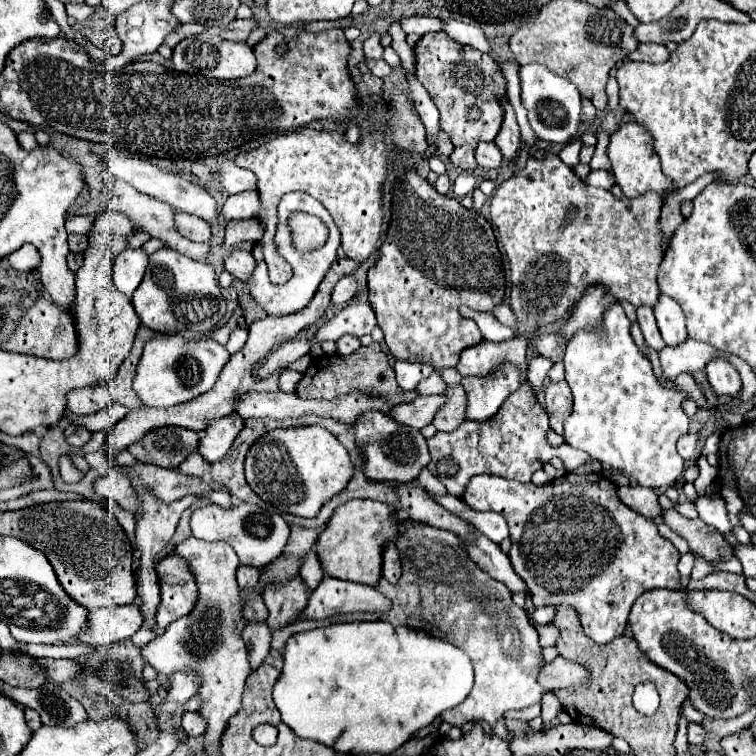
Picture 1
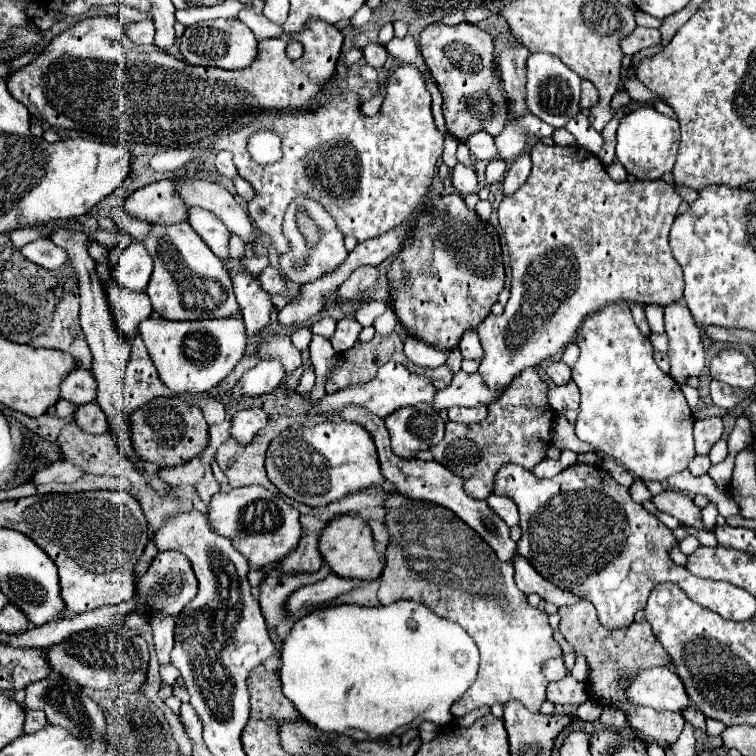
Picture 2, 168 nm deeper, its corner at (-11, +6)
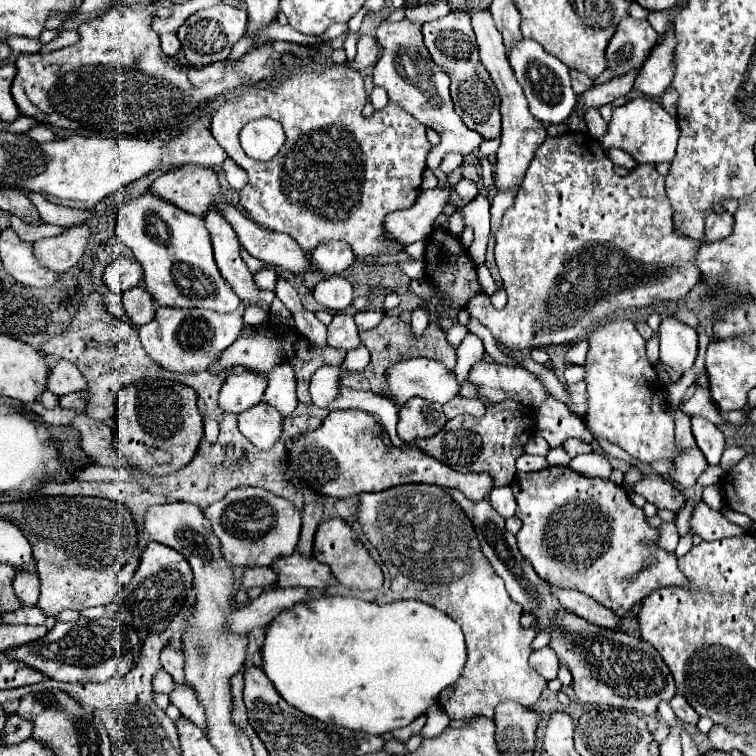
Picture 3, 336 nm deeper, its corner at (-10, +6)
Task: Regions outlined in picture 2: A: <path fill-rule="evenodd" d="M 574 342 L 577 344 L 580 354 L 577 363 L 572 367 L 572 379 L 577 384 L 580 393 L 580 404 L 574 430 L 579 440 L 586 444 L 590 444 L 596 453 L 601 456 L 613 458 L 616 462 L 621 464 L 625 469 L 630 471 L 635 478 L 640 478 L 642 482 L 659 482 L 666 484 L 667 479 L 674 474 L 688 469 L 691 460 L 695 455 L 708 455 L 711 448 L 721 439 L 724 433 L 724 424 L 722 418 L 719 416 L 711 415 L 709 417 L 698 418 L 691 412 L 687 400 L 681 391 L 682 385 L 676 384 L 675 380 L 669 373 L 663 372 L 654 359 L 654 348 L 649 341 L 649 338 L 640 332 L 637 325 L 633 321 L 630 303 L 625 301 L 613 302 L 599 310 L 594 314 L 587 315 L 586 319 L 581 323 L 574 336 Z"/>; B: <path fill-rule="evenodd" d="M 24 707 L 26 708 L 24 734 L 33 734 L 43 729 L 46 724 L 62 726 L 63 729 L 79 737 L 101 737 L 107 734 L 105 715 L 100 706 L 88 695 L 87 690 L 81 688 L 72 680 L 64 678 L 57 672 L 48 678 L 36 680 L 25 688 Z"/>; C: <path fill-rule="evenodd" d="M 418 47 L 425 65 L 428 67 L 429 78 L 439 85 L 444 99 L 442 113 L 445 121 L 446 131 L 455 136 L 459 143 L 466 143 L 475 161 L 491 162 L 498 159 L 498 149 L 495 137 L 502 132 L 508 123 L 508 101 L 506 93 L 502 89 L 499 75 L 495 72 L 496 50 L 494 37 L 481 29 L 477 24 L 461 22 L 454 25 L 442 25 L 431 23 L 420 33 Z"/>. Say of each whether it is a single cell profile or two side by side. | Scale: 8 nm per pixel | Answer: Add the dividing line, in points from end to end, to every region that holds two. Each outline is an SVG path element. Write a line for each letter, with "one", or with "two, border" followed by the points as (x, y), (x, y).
A: two, border (696, 419), (693, 424), (693, 448), (696, 454)
B: two, border (26, 709), (40, 709), (45, 714), (48, 722)
C: two, border (494, 137), (490, 133), (480, 130), (472, 134), (466, 142)

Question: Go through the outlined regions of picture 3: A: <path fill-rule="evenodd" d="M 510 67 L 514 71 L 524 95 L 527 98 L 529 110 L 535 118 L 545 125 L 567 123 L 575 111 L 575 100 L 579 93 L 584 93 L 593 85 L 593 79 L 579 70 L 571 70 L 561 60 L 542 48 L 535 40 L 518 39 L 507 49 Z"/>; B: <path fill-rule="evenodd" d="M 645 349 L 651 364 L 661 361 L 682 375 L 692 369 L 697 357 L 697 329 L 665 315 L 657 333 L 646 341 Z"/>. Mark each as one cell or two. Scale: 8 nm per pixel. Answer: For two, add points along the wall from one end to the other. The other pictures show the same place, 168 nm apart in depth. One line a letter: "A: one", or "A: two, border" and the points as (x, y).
A: two, border (570, 69), (571, 89), (576, 95)
B: two, border (657, 333), (658, 347), (659, 360)

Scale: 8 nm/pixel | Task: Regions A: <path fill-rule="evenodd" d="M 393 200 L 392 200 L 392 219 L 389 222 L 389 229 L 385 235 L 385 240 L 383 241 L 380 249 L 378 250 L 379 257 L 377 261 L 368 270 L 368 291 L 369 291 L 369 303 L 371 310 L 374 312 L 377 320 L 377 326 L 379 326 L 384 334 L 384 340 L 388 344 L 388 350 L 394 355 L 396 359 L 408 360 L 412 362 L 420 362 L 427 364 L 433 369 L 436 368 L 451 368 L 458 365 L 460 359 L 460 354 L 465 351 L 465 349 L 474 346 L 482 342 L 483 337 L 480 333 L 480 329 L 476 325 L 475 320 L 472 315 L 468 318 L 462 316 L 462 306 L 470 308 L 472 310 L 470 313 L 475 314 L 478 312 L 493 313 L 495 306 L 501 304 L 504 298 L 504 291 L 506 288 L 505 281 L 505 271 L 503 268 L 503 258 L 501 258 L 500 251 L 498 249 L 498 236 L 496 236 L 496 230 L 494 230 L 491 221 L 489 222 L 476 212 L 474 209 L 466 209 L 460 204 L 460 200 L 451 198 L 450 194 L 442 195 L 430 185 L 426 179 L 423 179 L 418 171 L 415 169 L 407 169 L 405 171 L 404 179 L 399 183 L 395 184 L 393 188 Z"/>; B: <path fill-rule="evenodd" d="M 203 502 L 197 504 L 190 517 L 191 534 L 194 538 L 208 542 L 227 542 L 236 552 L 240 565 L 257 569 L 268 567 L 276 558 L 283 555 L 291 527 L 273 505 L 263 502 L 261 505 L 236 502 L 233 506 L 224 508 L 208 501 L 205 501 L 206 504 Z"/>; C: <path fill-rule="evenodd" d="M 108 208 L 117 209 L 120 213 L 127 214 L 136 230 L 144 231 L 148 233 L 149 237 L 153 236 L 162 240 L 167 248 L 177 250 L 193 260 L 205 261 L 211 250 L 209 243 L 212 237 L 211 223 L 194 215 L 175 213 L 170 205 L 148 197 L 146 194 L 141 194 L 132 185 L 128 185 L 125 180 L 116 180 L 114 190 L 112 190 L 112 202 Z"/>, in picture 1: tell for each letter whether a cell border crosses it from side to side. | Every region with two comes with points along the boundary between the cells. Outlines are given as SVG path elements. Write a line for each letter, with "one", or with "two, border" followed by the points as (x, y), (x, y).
A: one
B: one
C: two, border (175, 213), (174, 227), (181, 235), (199, 242), (208, 243)

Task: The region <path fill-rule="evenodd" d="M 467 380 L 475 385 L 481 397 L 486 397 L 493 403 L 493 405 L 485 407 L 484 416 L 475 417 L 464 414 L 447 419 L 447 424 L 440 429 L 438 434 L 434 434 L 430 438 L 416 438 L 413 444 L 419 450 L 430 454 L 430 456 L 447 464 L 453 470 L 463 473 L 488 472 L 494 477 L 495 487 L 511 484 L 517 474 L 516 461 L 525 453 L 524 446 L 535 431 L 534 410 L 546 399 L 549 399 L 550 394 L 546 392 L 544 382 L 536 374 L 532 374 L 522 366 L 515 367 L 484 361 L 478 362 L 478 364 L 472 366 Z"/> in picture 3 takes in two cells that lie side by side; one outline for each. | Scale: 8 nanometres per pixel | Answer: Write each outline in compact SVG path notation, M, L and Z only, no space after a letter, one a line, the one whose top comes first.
M478 362L472 366L467 380L493 404L514 400L535 410L550 397L544 382L522 366Z
M505 400L501 403L487 405L485 414L481 417L475 417L468 414L458 415L455 418L447 419L447 424L440 429L438 434L430 438L416 438L413 444L419 450L430 454L440 462L447 464L453 470L467 473L488 472L494 477L495 487L508 485L514 480L517 474L516 461L525 453L524 446L534 433L534 410L525 404L519 404L514 400Z

